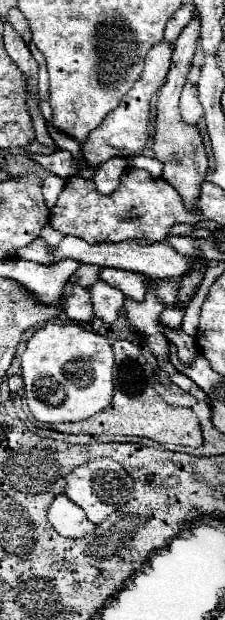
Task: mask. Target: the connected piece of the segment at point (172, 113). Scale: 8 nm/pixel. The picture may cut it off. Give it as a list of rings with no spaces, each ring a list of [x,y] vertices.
[[[194,16],[192,22],[184,28],[184,32],[178,36],[178,40],[174,44],[172,66],[170,66],[170,72],[166,76],[166,84],[158,90],[154,144],[152,144],[154,158],[158,158],[164,164],[162,178],[180,192],[180,196],[184,198],[184,204],[190,210],[194,208],[194,200],[198,198],[200,184],[204,182],[204,176],[206,176],[206,150],[204,150],[198,128],[196,126],[188,128],[188,124],[184,124],[184,120],[180,116],[180,108],[178,108],[178,98],[180,98],[182,86],[186,84],[186,76],[188,76],[188,70],[190,70],[190,64],[192,64],[192,58],[194,58],[198,32],[200,32],[200,24],[198,24],[198,16]]]

